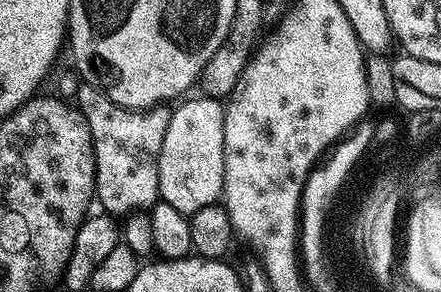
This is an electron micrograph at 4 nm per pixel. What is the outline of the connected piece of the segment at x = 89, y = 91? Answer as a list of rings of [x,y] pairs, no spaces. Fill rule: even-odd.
[[[80,85],[77,90],[77,108],[89,124],[89,132],[95,149],[95,198],[104,211],[112,216],[126,216],[134,212],[143,212],[160,201],[159,196],[159,157],[161,143],[165,141],[165,128],[169,128],[172,107],[160,104],[150,110],[127,110],[113,104],[94,86]]]

